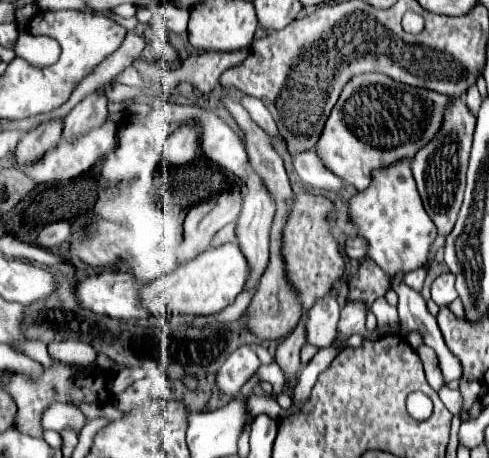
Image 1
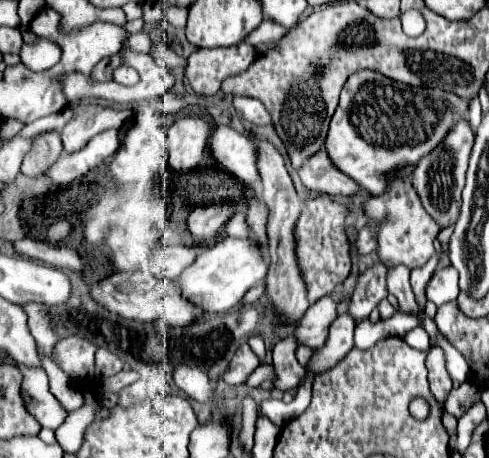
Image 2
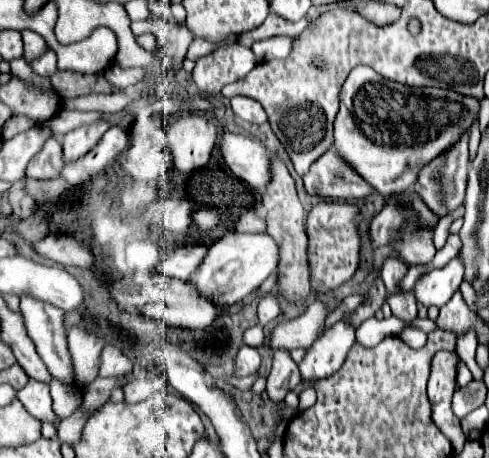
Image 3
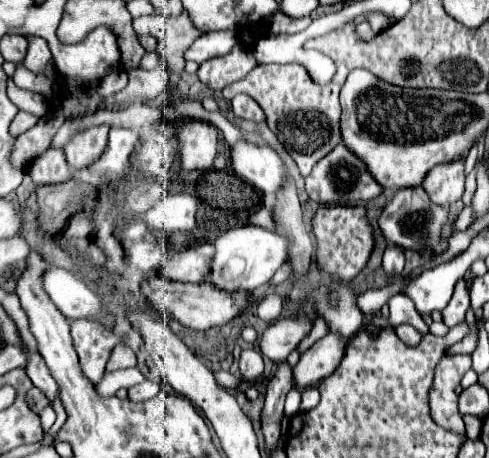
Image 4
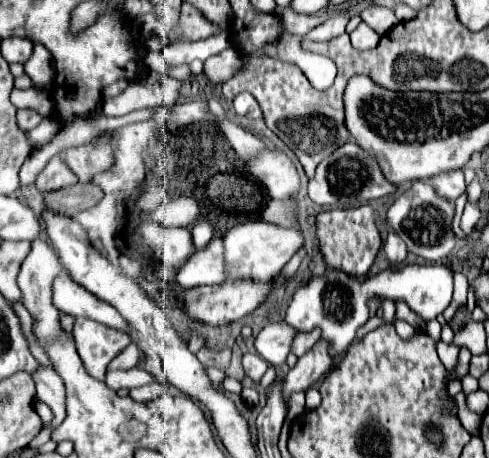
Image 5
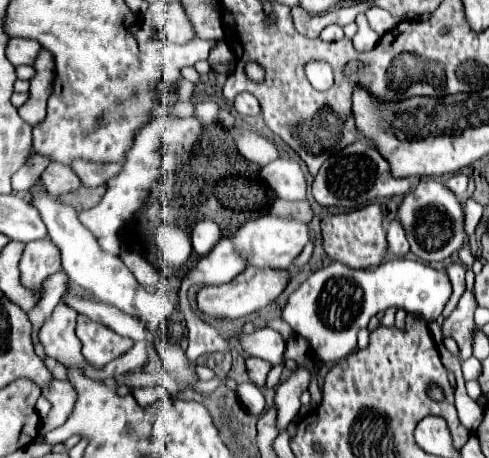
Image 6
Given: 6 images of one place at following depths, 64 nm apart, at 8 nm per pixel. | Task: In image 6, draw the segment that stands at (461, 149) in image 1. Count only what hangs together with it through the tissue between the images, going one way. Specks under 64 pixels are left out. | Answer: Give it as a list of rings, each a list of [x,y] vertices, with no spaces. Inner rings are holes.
[[[456,174],[456,176],[446,178],[444,184],[448,184],[448,188],[452,188],[452,192],[456,192],[456,196],[462,196],[462,192],[466,192],[466,188],[468,188],[468,176]]]

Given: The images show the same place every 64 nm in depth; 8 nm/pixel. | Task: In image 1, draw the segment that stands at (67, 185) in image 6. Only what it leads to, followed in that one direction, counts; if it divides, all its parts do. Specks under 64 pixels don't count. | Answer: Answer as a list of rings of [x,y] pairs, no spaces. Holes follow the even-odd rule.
[[[50,120],[30,130],[16,146],[18,164],[28,166],[44,158],[50,150],[54,150],[60,144],[60,134],[62,134],[62,120]]]

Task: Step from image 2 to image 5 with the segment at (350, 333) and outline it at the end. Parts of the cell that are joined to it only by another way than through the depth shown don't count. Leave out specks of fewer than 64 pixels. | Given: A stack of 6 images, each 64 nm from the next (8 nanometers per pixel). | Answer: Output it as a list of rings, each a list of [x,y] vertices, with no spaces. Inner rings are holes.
[[[316,342],[302,358],[298,358],[298,364],[288,372],[288,376],[284,378],[284,386],[282,386],[282,396],[286,402],[286,410],[288,400],[294,392],[306,392],[312,384],[316,384],[320,380],[320,376],[324,372],[328,372],[328,368],[332,366],[332,358],[328,356],[328,344]]]

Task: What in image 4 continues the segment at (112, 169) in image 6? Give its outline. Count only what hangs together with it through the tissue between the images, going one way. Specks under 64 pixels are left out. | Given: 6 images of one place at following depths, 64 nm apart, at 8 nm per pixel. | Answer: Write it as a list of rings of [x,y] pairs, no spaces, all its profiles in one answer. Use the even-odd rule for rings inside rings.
[[[94,126],[80,132],[66,148],[66,162],[72,170],[82,170],[92,166],[108,148],[108,130],[110,126]]]

